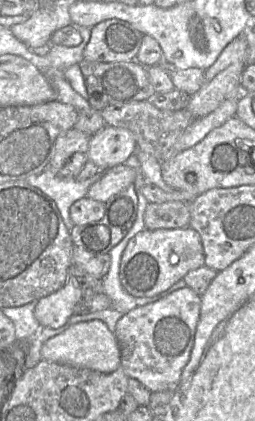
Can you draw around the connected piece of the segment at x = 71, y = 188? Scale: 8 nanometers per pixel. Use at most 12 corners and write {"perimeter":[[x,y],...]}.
{"perimeter":[[47,168],[25,181],[54,200],[71,230],[71,206],[87,196],[101,173],[61,179]]}

